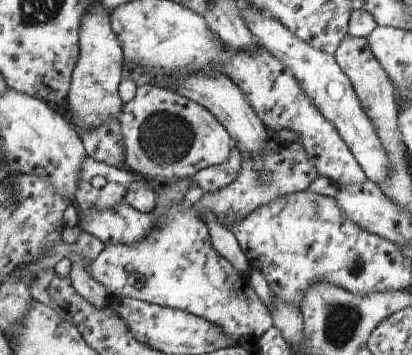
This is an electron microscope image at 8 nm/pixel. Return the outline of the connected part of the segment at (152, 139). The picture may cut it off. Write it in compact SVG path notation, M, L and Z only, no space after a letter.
M141 84L132 101L124 103L119 114L124 142L124 167L145 180L190 179L208 166L228 160L233 140L225 126L209 109L171 90Z

